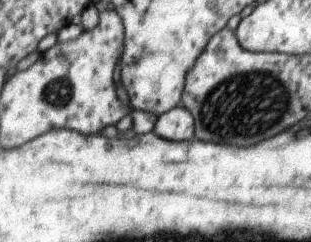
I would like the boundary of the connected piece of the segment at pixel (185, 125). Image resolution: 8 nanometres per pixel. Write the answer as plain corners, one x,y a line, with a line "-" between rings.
178,103
173,109
168,110
166,114
158,115
156,122
151,130
152,134
158,134
160,138
166,140
190,140
192,138
192,116

